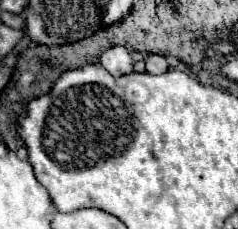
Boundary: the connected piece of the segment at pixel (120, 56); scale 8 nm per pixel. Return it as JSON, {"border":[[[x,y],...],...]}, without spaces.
{"border":[[[116,45],[112,49],[106,49],[100,55],[100,65],[112,75],[112,77],[122,77],[132,73],[132,57],[128,53],[128,49]]]}

